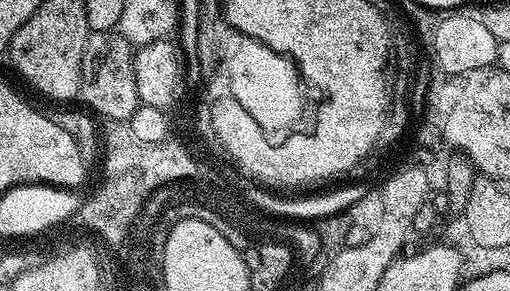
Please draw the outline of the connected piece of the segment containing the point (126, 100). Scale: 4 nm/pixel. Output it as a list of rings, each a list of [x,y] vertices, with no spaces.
[[[115,30],[89,33],[87,46],[83,46],[79,100],[86,104],[82,105],[90,113],[96,114],[98,117],[101,115],[106,121],[128,122],[139,103],[134,59],[134,45],[129,44],[127,38],[123,38]]]

